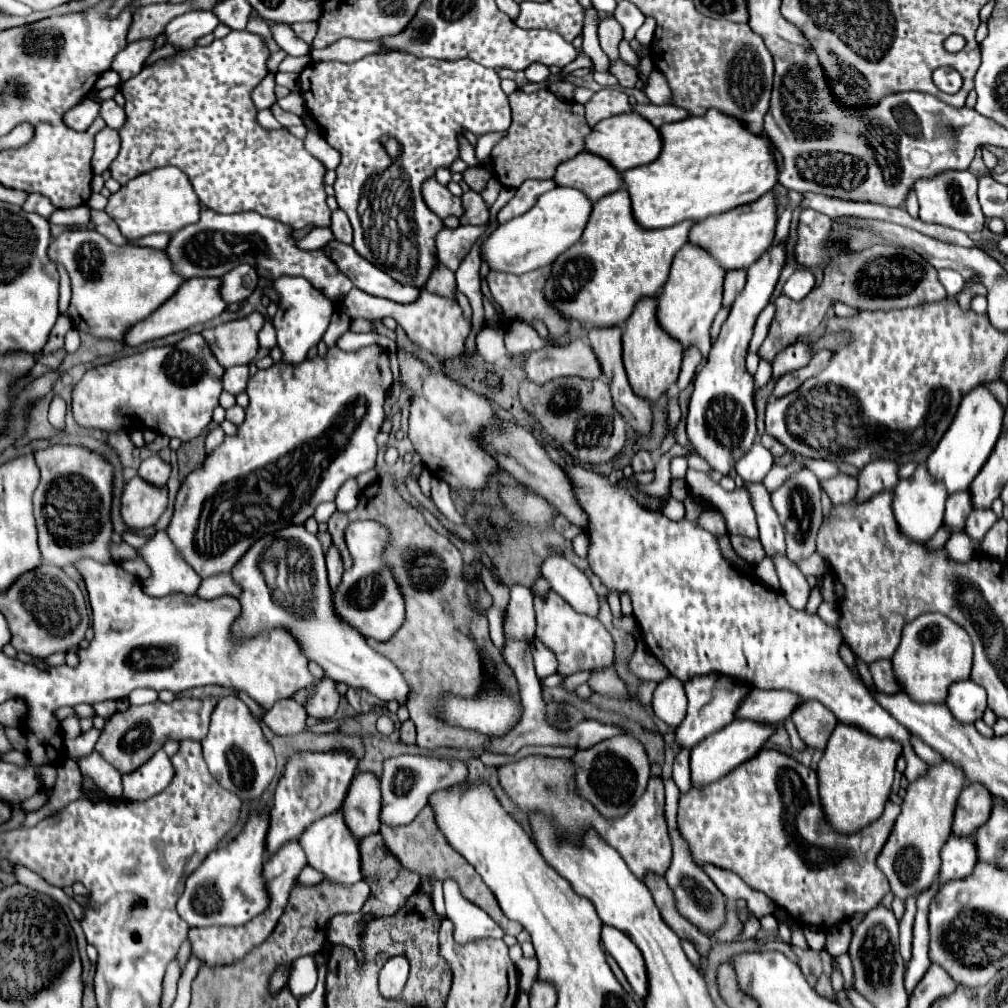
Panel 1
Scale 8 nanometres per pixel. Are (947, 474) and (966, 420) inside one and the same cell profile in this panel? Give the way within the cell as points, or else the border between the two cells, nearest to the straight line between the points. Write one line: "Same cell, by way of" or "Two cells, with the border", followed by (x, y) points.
Same cell, by way of (964, 448)

